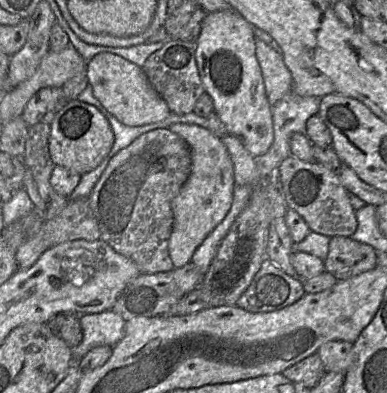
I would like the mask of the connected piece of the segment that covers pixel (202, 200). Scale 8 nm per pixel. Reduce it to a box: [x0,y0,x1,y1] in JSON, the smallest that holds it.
[168,123,234,268]

